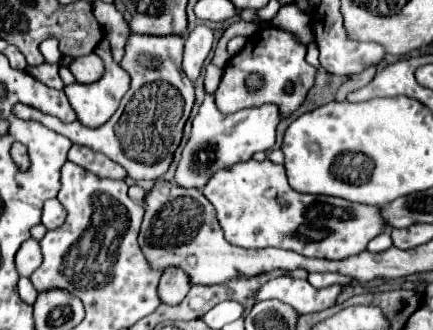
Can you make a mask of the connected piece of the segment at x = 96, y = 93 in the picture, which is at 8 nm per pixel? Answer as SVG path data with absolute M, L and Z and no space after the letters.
M103 38L101 44L97 46L95 50L99 56L103 56L103 62L105 62L105 74L101 80L93 82L93 84L71 84L71 86L65 86L63 92L67 94L73 110L77 112L77 120L89 128L99 128L101 124L105 124L117 110L121 98L125 96L125 92L129 90L129 74L125 70L121 70L119 62L113 60L113 54L111 54L111 46L109 46L109 40Z

